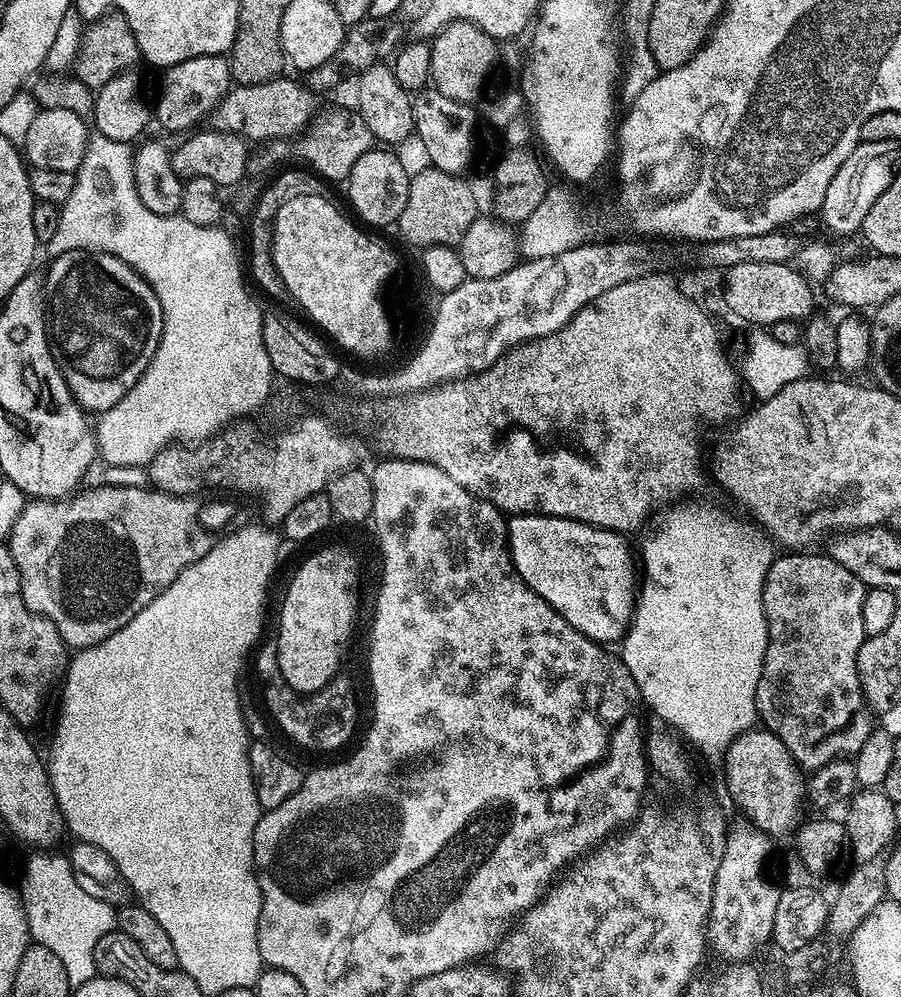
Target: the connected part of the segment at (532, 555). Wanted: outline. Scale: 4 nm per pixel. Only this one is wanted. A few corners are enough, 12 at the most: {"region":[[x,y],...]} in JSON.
{"region":[[513,515],[516,574],[574,630],[623,641],[638,564],[623,535]]}

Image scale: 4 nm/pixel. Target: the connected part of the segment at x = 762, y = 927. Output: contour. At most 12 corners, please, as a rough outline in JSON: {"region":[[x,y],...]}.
{"region":[[726,832],[706,944],[748,962],[771,941],[781,889],[764,877],[773,837]]}

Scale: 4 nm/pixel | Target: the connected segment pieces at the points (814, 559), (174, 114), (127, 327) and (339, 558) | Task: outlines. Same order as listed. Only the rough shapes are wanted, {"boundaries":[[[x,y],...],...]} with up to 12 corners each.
{"boundaries":[[[812,550],[764,579],[759,723],[801,769],[855,757],[866,589]],[[227,55],[163,69],[154,120],[195,129],[233,87]],[[117,256],[51,262],[56,365],[81,408],[136,385],[164,332]],[[352,555],[306,557],[274,635],[296,693],[336,677],[352,620]]]}

